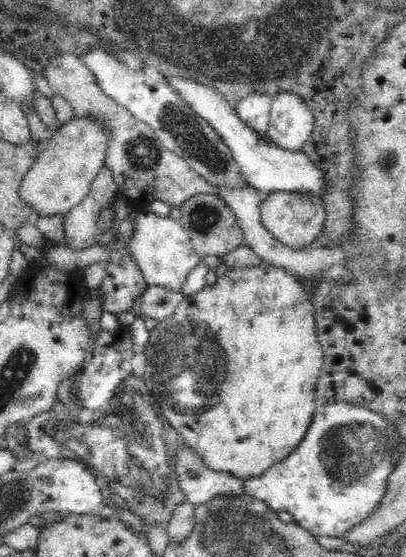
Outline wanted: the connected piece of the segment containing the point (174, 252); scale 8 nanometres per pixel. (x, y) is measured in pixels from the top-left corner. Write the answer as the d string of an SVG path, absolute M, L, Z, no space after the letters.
M152 207L135 210L134 230L127 240L126 253L134 259L148 285L160 285L179 292L186 275L201 263L201 257L178 221L153 212Z

